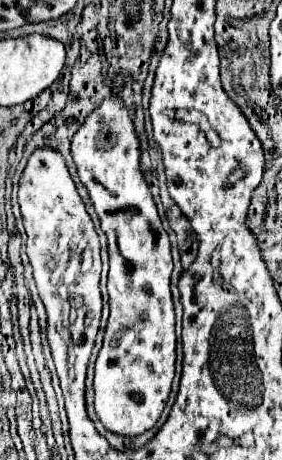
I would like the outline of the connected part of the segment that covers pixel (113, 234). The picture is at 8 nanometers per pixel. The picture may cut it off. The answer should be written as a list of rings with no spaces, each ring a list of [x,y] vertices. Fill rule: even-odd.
[[[112,94],[96,106],[80,130],[72,138],[72,156],[78,166],[78,176],[90,192],[94,208],[100,216],[102,230],[108,238],[110,252],[110,272],[108,272],[108,292],[110,292],[110,318],[104,334],[104,346],[96,360],[94,392],[96,392],[96,414],[100,422],[122,436],[134,438],[150,430],[168,400],[174,362],[176,362],[176,336],[174,336],[174,304],[170,294],[170,238],[158,216],[150,186],[140,168],[140,140],[134,126],[134,116],[128,112],[122,98]],[[108,160],[116,160],[108,166]]]

